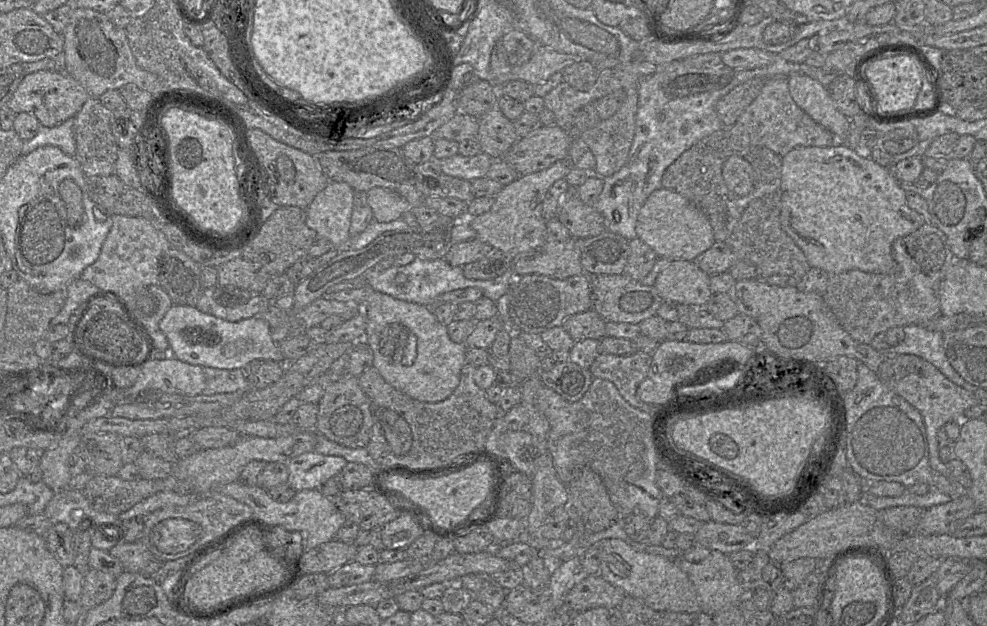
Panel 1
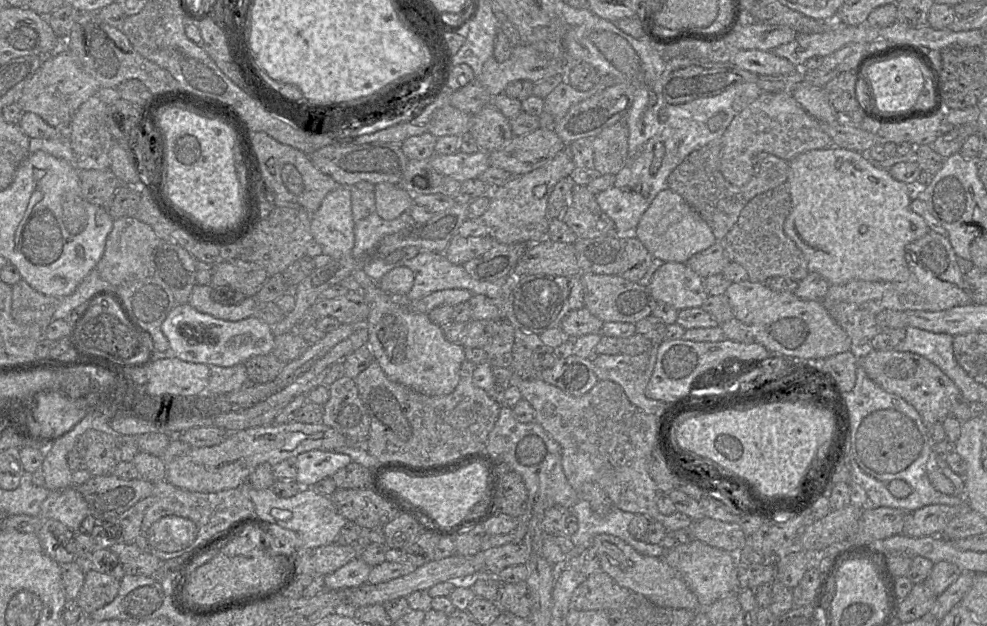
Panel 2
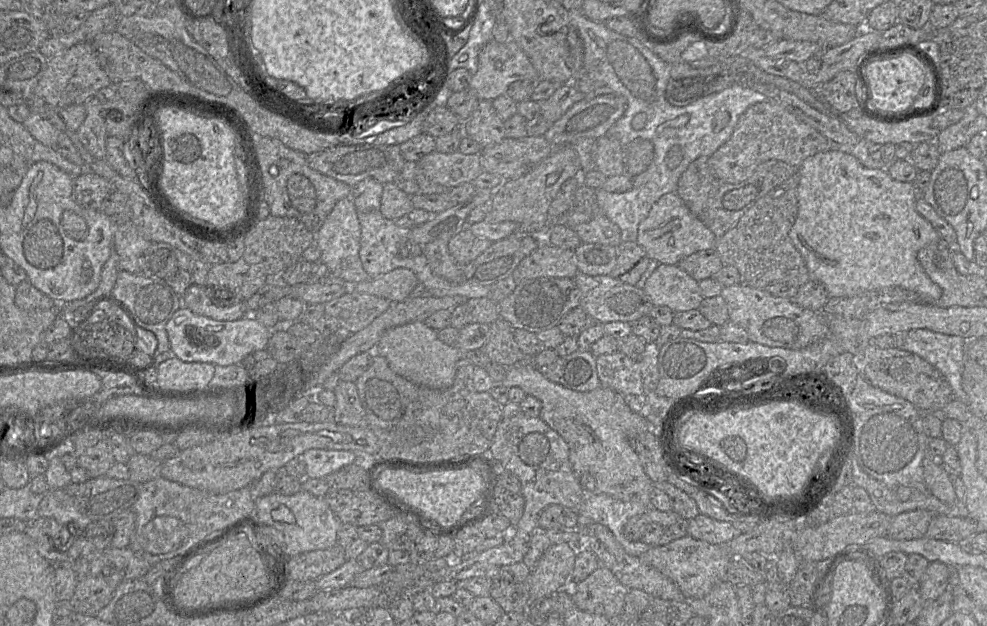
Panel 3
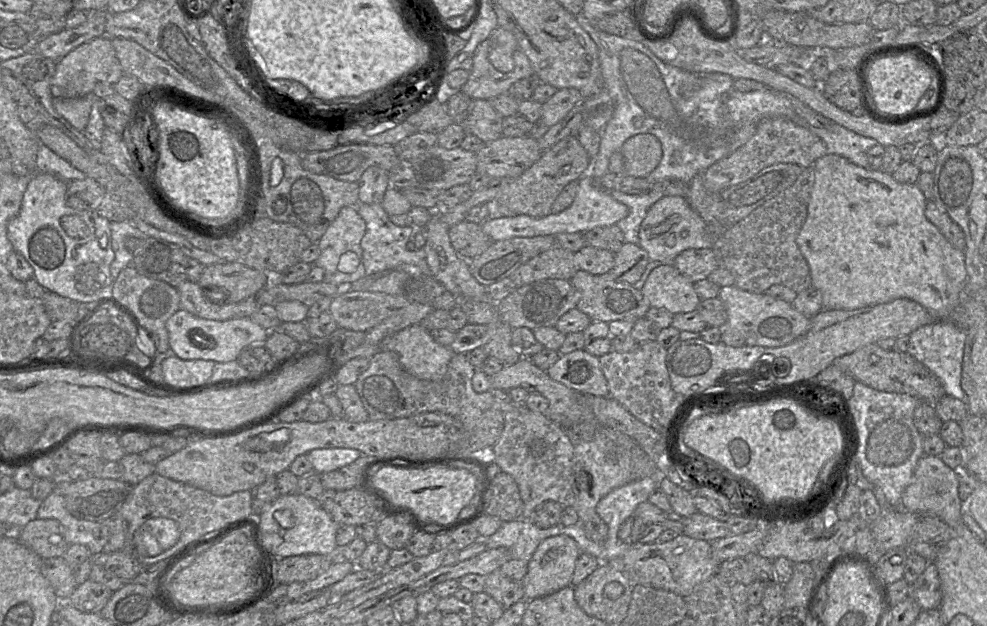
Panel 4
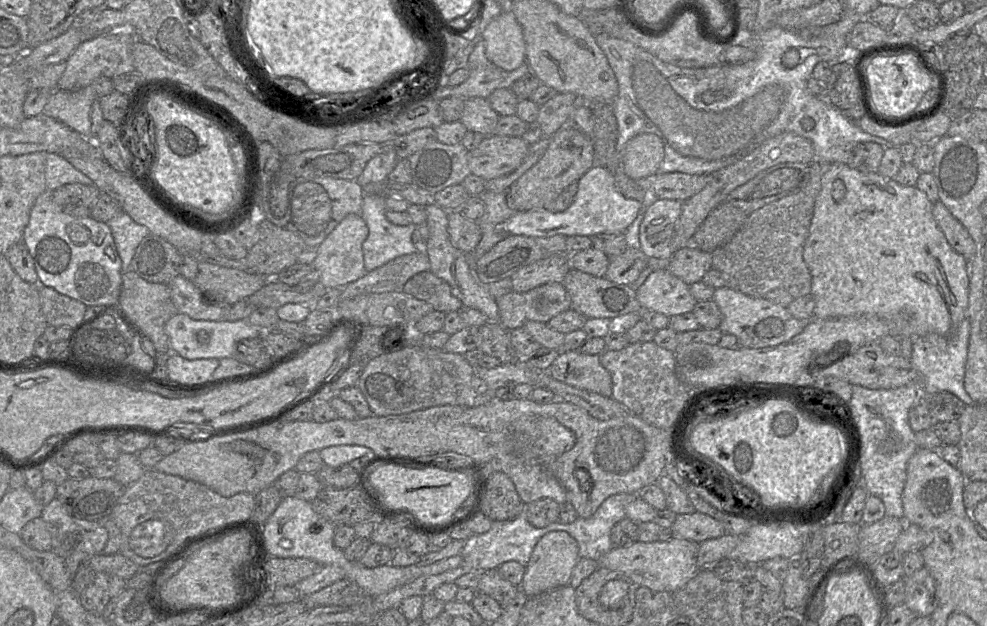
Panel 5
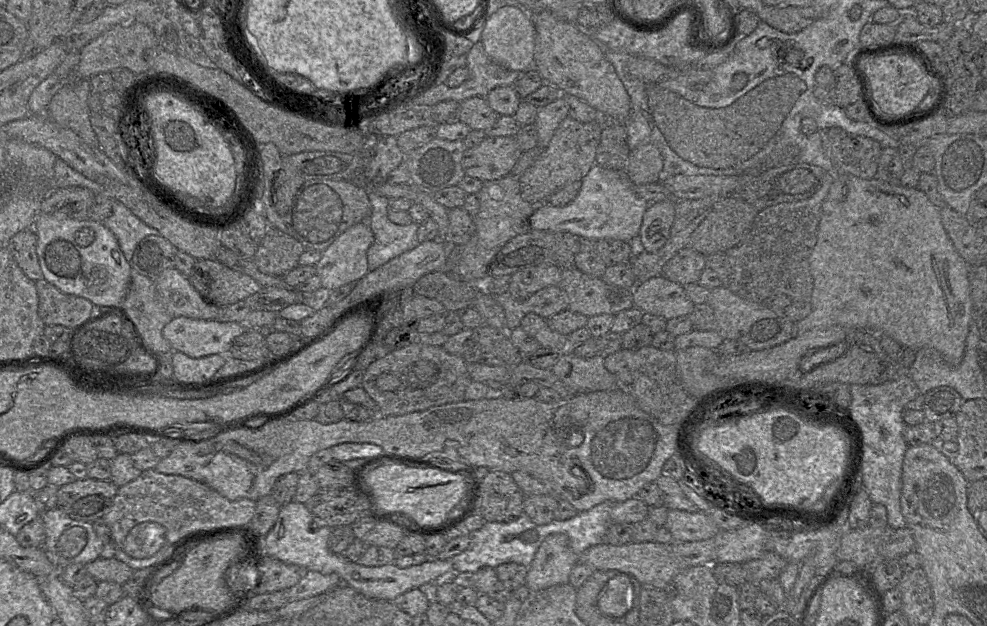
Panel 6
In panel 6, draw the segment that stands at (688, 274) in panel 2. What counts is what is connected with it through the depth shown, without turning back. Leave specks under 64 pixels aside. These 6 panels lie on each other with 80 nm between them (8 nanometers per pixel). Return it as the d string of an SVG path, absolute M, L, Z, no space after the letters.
M662 275L652 277L633 289L634 307L665 320L687 316L694 303L686 295L682 285Z

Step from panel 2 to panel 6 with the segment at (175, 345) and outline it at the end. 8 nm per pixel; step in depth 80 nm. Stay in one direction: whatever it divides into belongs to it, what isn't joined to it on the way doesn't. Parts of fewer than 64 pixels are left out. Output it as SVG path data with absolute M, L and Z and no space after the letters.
M177 316L173 317L164 326L162 335L170 343L172 350L179 351L192 358L199 358L213 354L226 354L232 340L242 334L246 328L252 327L247 327L247 325L237 322L221 322Z

